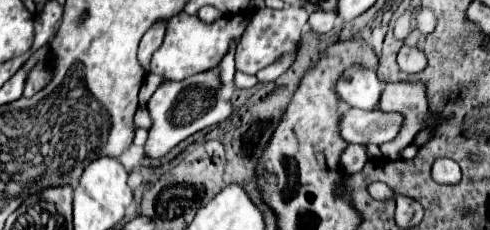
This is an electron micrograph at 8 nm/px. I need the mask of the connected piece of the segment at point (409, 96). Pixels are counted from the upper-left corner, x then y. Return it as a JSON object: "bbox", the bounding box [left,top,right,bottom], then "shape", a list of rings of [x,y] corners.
{"bbox":[375,82,427,160],"shape":[[[395,82],[387,84],[381,98],[379,106],[375,110],[381,112],[399,112],[403,114],[403,126],[399,134],[391,140],[385,142],[379,150],[385,158],[389,160],[399,160],[399,152],[413,142],[417,132],[427,124],[427,96],[423,82]]]}

